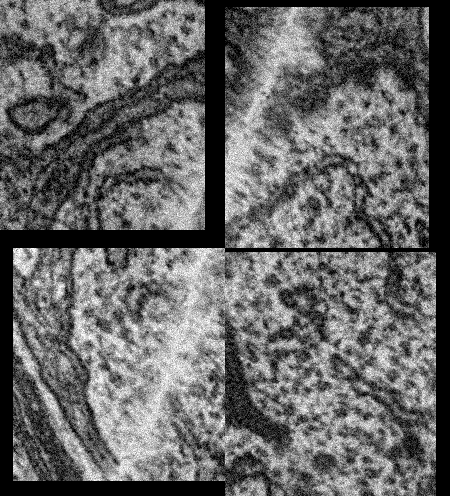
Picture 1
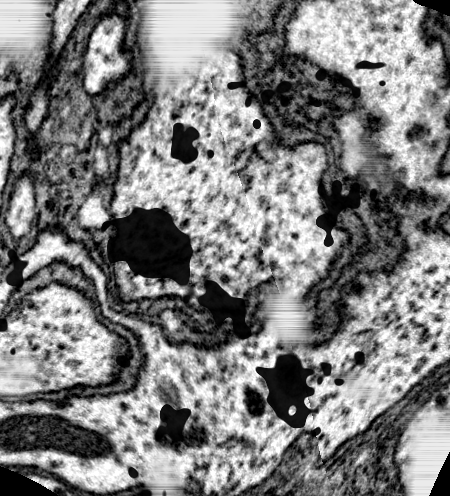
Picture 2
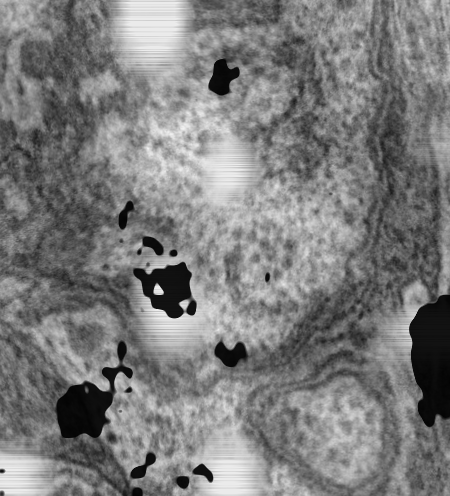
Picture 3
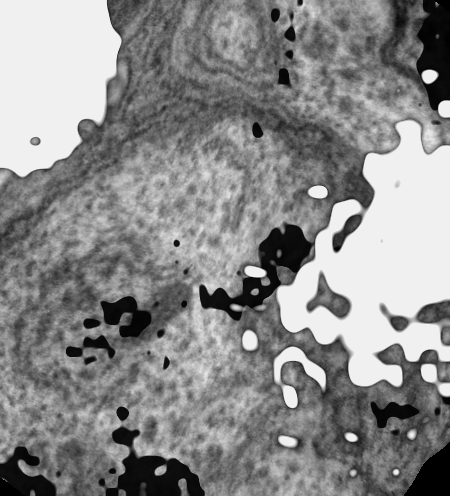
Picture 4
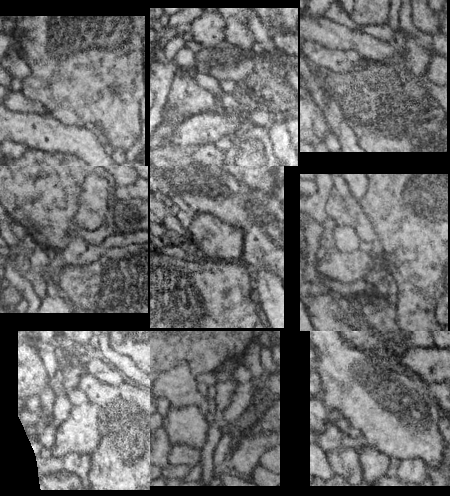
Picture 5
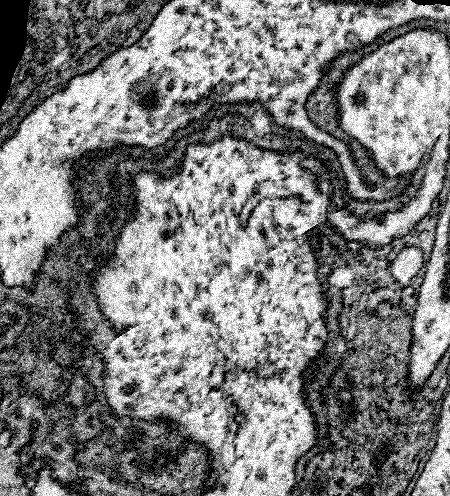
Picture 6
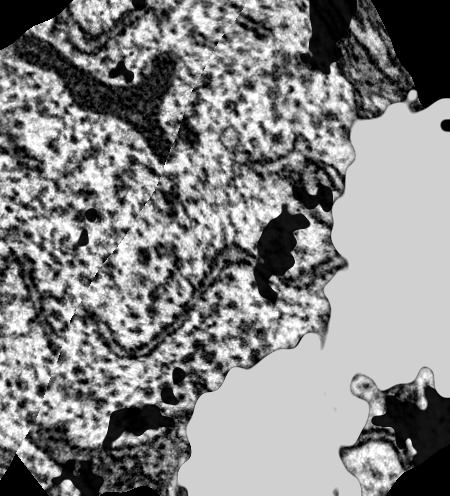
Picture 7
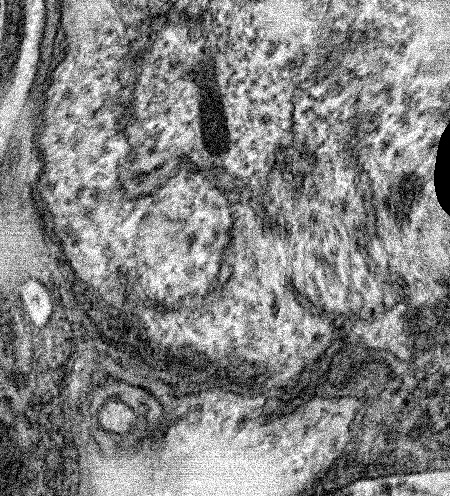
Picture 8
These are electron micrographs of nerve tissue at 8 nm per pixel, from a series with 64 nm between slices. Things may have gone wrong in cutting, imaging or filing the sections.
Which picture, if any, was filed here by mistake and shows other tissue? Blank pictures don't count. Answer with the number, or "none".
5

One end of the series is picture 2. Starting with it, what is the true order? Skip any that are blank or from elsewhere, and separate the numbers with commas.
2, 6, 3, 4, 8, 1, 7

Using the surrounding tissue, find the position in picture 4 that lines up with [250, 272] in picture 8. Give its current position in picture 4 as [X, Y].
[264, 208]

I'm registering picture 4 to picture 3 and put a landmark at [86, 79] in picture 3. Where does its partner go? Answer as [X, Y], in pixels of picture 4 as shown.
[228, 448]

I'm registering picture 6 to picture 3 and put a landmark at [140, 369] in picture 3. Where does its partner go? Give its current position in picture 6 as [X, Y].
[200, 85]

